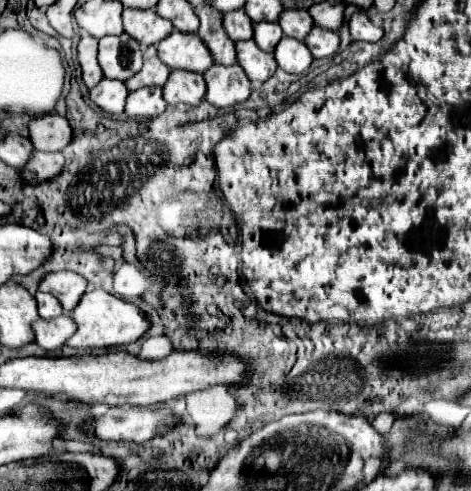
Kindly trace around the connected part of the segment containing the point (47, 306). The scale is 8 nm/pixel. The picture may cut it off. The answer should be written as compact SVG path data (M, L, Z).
M37 292L35 298L37 298L37 304L39 304L41 318L53 320L53 318L57 318L57 316L63 314L63 308L61 308L61 304L59 304L59 300L55 296L45 294L45 292Z

